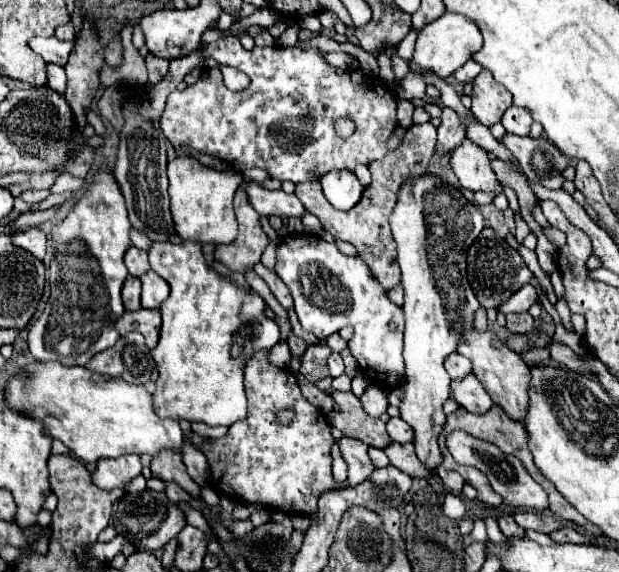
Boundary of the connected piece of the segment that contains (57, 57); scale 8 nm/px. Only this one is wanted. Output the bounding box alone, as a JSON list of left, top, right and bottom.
[28,37,74,67]

